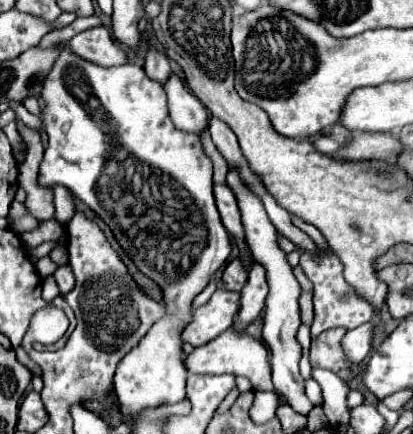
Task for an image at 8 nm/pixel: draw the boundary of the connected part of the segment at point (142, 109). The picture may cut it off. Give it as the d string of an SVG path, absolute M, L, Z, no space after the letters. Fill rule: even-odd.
M61 45L59 47L59 59L55 61L49 77L45 79L45 85L43 85L43 91L41 91L41 119L43 119L43 125L45 125L45 131L49 135L49 145L43 153L43 161L41 161L41 185L65 185L67 189L71 189L75 193L75 197L79 197L97 217L101 217L109 229L113 231L117 243L123 247L123 251L129 255L129 259L137 265L137 269L153 279L161 291L163 291L163 301L165 301L165 317L161 317L151 329L149 333L143 337L143 341L131 349L117 365L117 371L113 375L113 387L115 387L115 393L119 393L119 401L123 405L123 411L129 415L133 413L141 413L141 409L149 409L149 407L159 407L159 405L171 405L171 403L177 403L177 401L183 401L185 399L185 381L187 381L187 369L185 369L185 355L183 355L183 341L181 341L181 333L183 333L183 327L191 321L191 315L193 315L193 309L191 309L191 303L195 299L195 295L199 295L209 279L213 277L213 273L227 261L229 253L231 253L231 239L229 239L229 233L227 229L223 227L221 223L221 217L219 217L219 211L215 207L215 199L213 199L213 181L211 181L211 175L213 175L213 167L211 167L211 161L209 157L203 153L203 147L201 147L201 141L195 133L185 133L185 131L177 131L169 113L167 113L167 97L165 97L165 91L161 85L157 85L157 81L149 79L143 71L143 67L139 65L119 65L119 67L99 67L99 65L93 65L89 61L81 61L77 55L71 53L71 49L67 45ZM97 111L103 111L103 119L95 119ZM115 151L115 161L105 161L111 153Z

